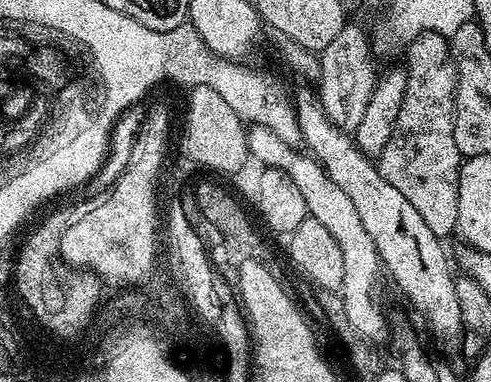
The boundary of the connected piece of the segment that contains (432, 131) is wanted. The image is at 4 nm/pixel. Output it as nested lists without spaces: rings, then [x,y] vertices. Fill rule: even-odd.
[[[423,30],[419,36],[415,36],[415,40],[411,40],[403,51],[403,65],[407,72],[407,92],[403,96],[403,104],[399,108],[399,116],[395,120],[395,128],[391,132],[391,140],[387,140],[387,146],[383,148],[383,152],[379,157],[379,169],[383,177],[387,180],[387,184],[392,184],[404,198],[408,200],[415,208],[415,212],[419,212],[419,216],[423,216],[423,221],[427,224],[427,228],[431,228],[431,232],[435,232],[435,236],[442,240],[448,239],[449,233],[457,230],[457,221],[459,220],[459,184],[457,177],[461,175],[461,164],[463,156],[459,152],[459,144],[455,144],[455,112],[457,111],[457,69],[453,63],[453,57],[449,55],[450,39],[446,35],[435,32],[434,30]]]

